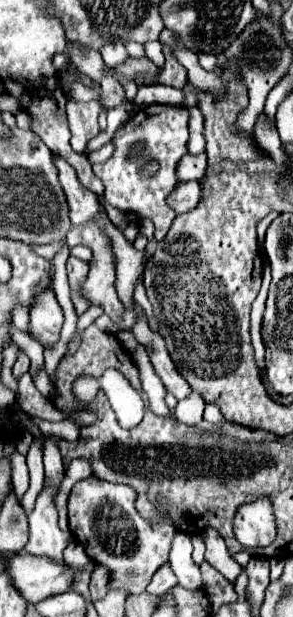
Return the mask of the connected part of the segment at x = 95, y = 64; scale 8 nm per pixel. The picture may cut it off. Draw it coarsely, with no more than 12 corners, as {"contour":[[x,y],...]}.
{"contour":[[68,43],[68,57],[84,75],[100,81],[106,63],[100,53],[84,55]]}

